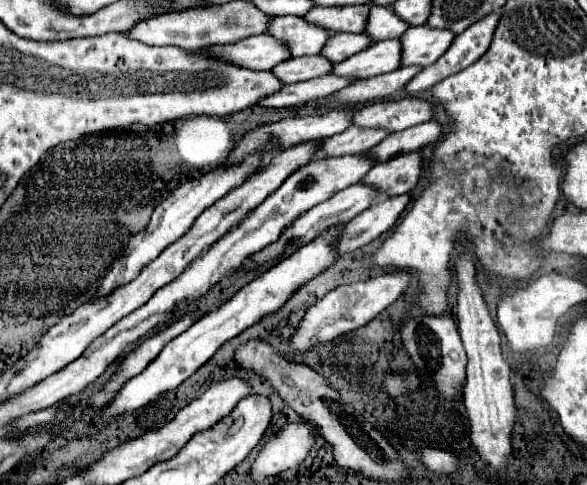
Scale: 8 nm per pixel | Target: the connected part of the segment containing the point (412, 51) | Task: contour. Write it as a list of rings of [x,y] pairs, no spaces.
[[[429,25],[411,27],[401,37],[401,45],[403,45],[401,65],[427,67],[435,63],[451,47],[453,39],[455,39],[455,33],[447,29],[437,29]]]

